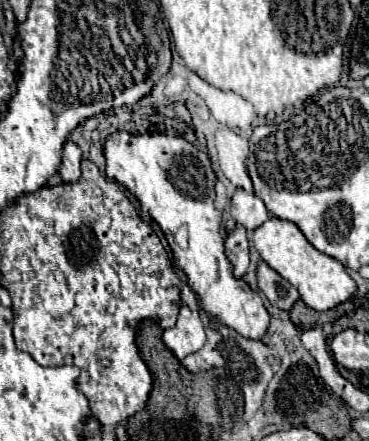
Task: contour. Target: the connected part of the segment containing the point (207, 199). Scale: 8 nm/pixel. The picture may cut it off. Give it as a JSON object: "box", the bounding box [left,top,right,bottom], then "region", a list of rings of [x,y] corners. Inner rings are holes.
{"box":[103,129,269,339],"region":[[[157,129],[137,135],[127,131],[115,131],[107,137],[103,153],[107,159],[107,177],[127,187],[141,203],[141,209],[147,211],[153,217],[153,221],[157,221],[173,251],[175,265],[181,267],[189,277],[189,285],[199,295],[201,307],[215,321],[227,325],[229,329],[235,329],[239,335],[249,339],[261,339],[269,327],[269,313],[259,293],[255,293],[243,279],[233,277],[233,267],[225,257],[225,237],[221,235],[221,211],[215,207],[217,175],[211,169],[207,153],[189,143],[179,133],[163,133]]]}

